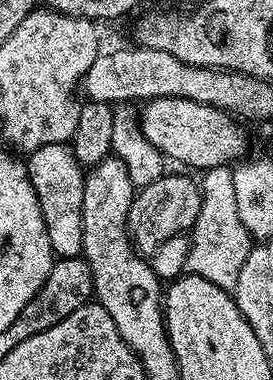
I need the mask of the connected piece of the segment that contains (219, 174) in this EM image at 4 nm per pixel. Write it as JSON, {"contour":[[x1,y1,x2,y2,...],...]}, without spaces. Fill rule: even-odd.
{"contour":[[229,166,210,167,201,172,202,204,198,219,192,228,190,252,186,262,186,271,189,274,204,277,204,281,212,281,212,285,220,285,220,289,231,293,236,289,240,269,244,261,248,261,252,246,248,229,244,227,244,221,240,221,240,212,236,209,233,176,234,172]]}

